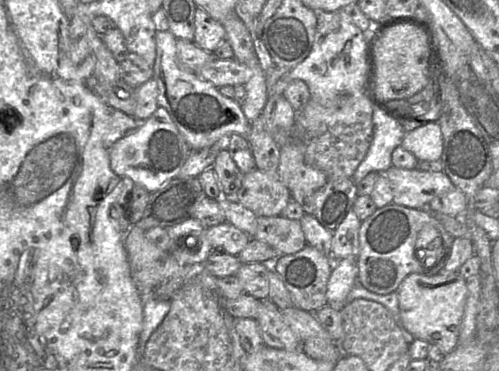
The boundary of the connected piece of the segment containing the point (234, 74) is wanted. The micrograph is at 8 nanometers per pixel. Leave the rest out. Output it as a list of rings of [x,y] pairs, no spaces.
[[[214,57],[195,71],[202,79],[211,82],[217,88],[221,86],[244,85],[251,77],[250,68],[236,59]]]

